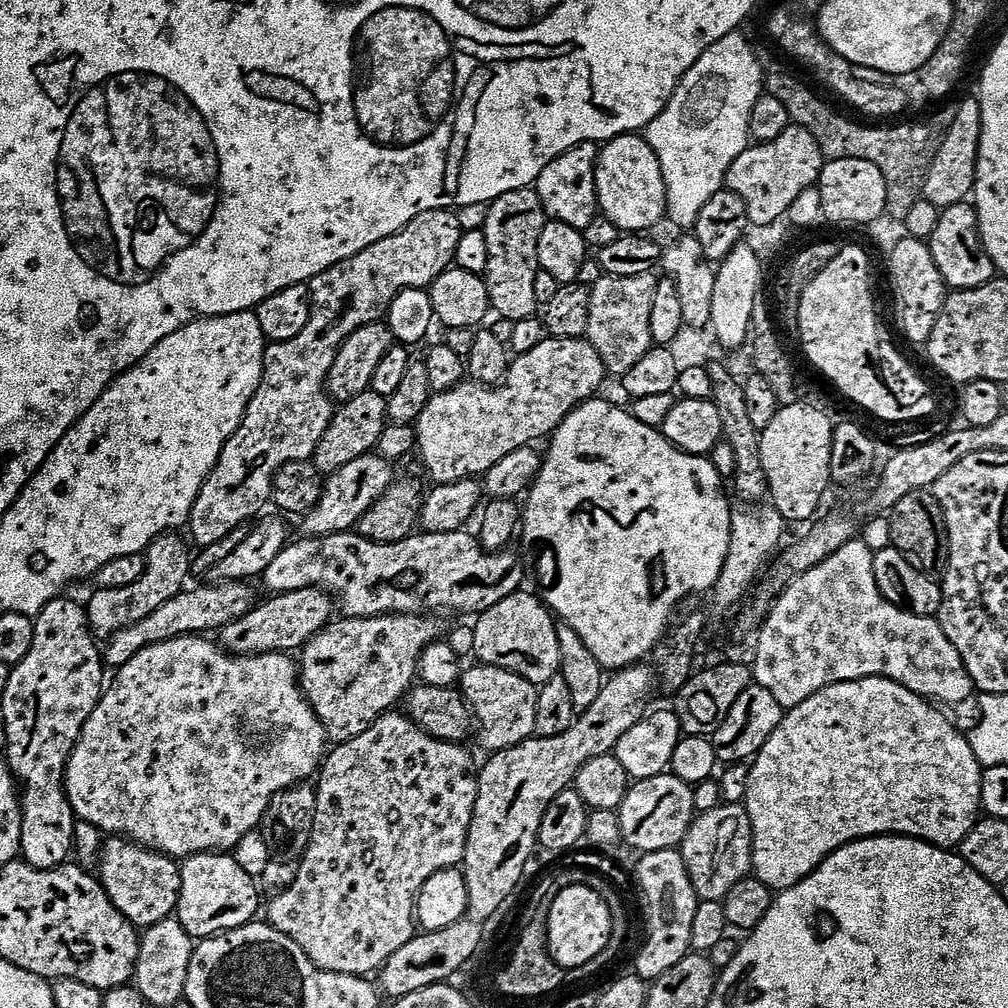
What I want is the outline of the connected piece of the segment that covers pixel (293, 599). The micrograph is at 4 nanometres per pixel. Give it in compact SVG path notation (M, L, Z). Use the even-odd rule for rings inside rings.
M304 588L296 592L282 592L267 597L269 600L257 603L245 616L238 618L232 624L222 629L222 644L227 651L242 656L254 656L264 652L278 652L281 654L295 653L295 648L303 649L333 619L333 597L319 588Z

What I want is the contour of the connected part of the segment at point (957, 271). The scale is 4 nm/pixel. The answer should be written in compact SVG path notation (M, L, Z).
M960 203L943 209L939 213L936 227L932 229L932 236L927 245L941 272L942 281L949 289L981 288L983 284L997 279L996 263L984 248L976 209L971 203Z

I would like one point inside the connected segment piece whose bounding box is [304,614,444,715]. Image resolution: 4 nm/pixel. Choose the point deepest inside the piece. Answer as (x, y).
(386, 650)

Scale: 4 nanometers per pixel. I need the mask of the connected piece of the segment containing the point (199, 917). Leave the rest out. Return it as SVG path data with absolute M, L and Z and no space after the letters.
M201 852L198 856L187 857L180 864L180 897L176 903L175 919L180 921L186 934L190 934L197 941L211 936L220 936L235 928L245 927L257 919L256 911L259 908L261 911L262 908L262 900L260 904L260 892L256 889L256 884L254 877L239 865L235 855Z

